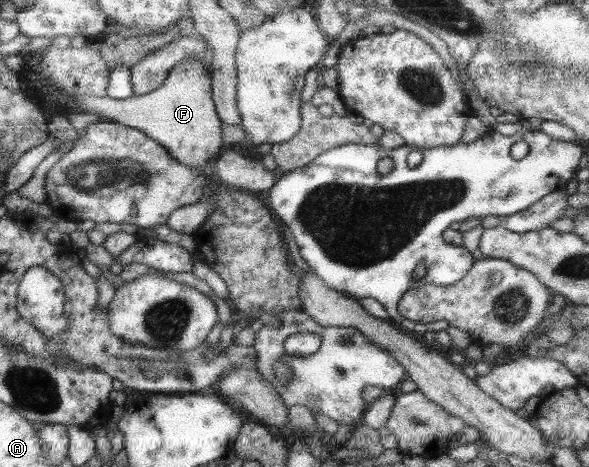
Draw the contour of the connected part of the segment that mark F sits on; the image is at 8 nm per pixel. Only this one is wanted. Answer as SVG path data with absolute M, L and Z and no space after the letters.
M186 57L170 68L166 79L156 89L126 99L92 95L68 97L47 84L37 86L36 89L39 99L56 102L58 108L64 108L65 113L96 113L98 117L108 118L108 121L146 134L146 137L161 145L178 163L186 167L202 167L208 170L210 162L225 148L221 139L221 121L211 98L210 76L210 68L202 61Z

